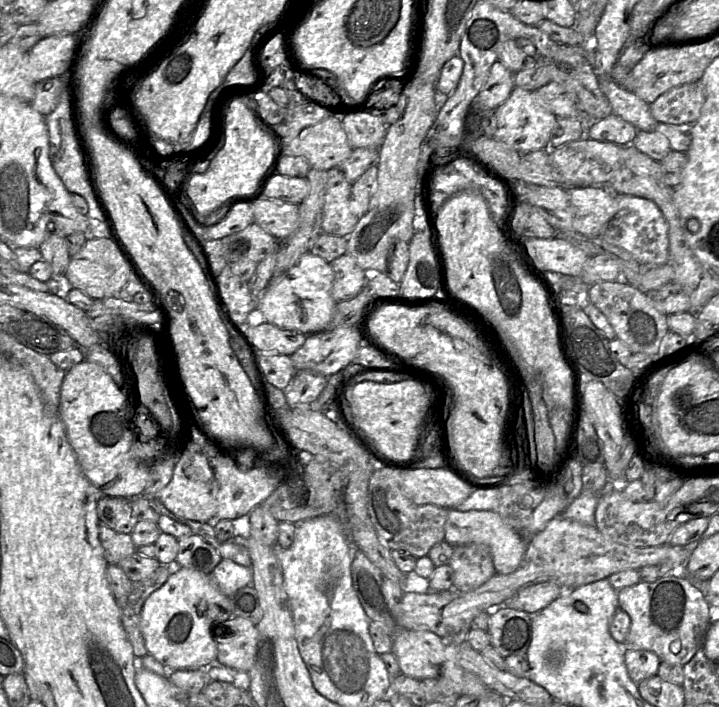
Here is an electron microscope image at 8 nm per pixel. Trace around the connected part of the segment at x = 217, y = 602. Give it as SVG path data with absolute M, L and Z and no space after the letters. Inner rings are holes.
M181 567L148 596L142 607L140 626L147 653L173 671L199 669L217 655L211 636L213 624L233 616L230 597L219 590L210 574Z

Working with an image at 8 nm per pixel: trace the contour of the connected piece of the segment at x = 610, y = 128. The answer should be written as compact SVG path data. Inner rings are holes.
M612 113L592 124L586 133L586 137L592 140L627 146L632 145L637 133L638 130L632 123Z

